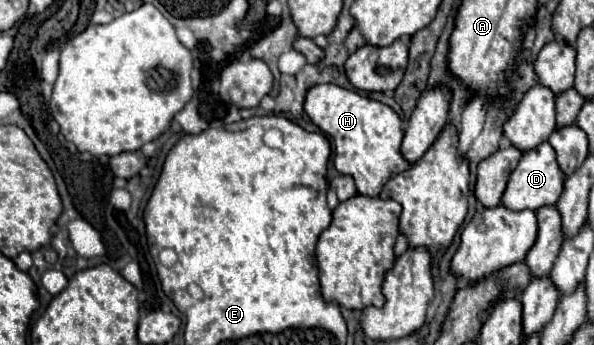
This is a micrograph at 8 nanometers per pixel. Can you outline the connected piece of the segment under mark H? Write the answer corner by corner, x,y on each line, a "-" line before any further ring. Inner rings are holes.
318,84
308,90
304,110
332,140
336,170
350,174
360,194
378,196
392,176
410,168
410,162
400,152
404,138
402,120
390,106
336,84

